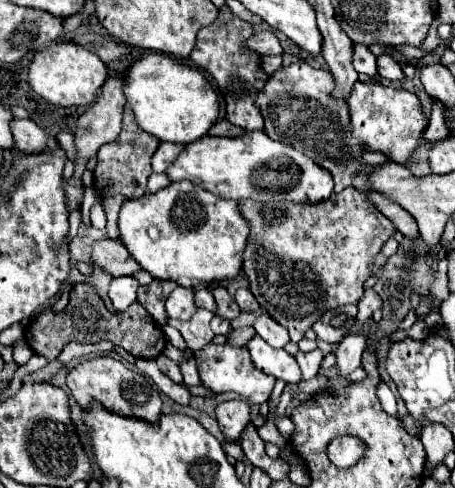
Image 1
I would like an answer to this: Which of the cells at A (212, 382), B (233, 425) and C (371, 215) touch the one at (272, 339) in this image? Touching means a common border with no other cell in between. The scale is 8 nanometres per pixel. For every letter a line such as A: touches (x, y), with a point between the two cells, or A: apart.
A: apart
B: apart
C: touches (279, 324)

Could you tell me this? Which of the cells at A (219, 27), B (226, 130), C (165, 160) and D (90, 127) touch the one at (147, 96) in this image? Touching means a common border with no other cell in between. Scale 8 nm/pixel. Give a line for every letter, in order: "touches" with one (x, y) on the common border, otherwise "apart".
A: touches (206, 75)
B: touches (211, 125)
C: touches (173, 142)
D: touches (124, 90)

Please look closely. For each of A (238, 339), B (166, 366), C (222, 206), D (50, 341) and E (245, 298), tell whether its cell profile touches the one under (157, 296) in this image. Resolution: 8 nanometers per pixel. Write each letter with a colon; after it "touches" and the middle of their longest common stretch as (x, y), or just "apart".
A: apart
B: apart
C: touches (167, 279)
D: touches (149, 313)
E: apart

